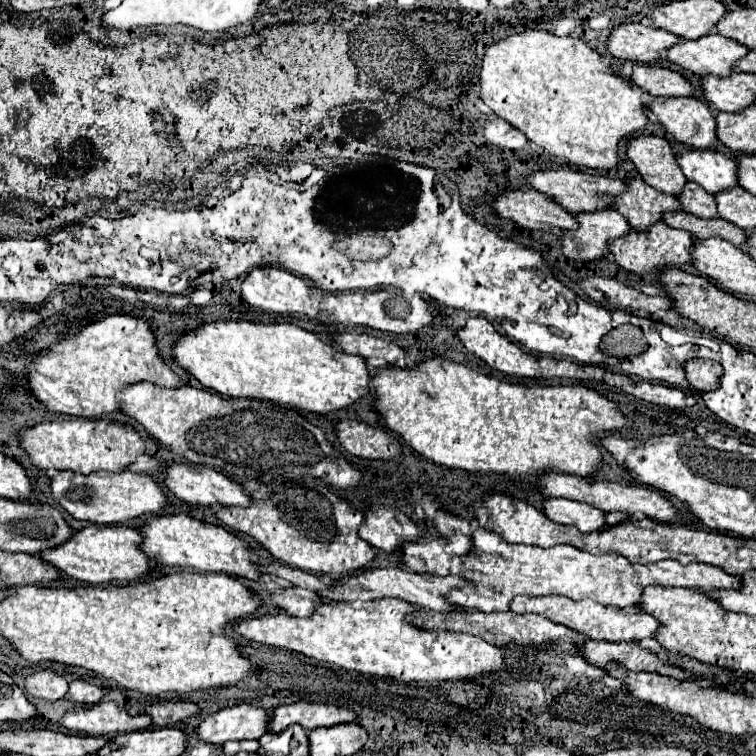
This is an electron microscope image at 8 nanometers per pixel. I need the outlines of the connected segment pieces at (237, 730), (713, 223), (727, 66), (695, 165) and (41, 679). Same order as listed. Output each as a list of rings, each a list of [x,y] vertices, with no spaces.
[[[237,704],[203,720],[197,728],[197,738],[209,744],[247,738],[259,740],[269,730],[269,724],[271,716],[267,710],[251,704]]]
[[[667,212],[661,218],[667,226],[671,228],[681,228],[687,230],[691,236],[703,240],[703,238],[723,238],[731,244],[735,244],[737,248],[741,248],[745,244],[745,230],[741,230],[739,226],[733,226],[731,222],[723,220],[723,218],[697,218],[693,214],[687,212]]]
[[[707,34],[697,40],[677,42],[667,50],[665,58],[679,68],[691,70],[693,74],[729,76],[733,62],[743,58],[747,52],[749,50],[745,46],[737,46],[737,42],[729,42],[719,34]]]
[[[687,150],[675,154],[675,160],[687,180],[697,182],[709,194],[737,186],[737,162],[715,150]]]
[[[39,670],[25,678],[25,690],[33,698],[43,700],[59,700],[67,692],[67,682],[63,676],[51,672],[51,670]]]

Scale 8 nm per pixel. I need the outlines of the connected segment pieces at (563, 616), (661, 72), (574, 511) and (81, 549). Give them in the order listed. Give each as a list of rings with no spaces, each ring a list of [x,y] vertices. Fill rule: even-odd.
[[[517,596],[511,600],[509,608],[517,614],[523,612],[535,612],[541,614],[545,618],[549,618],[555,624],[563,624],[579,634],[583,634],[585,638],[591,640],[605,640],[605,642],[633,642],[633,640],[643,640],[643,638],[653,638],[653,634],[659,628],[659,622],[645,614],[645,612],[635,612],[635,610],[627,610],[627,608],[613,608],[613,606],[603,606],[597,602],[589,602],[589,600],[581,600],[581,602],[573,602],[565,596]]]
[[[635,64],[629,82],[637,84],[651,96],[691,96],[693,86],[679,74],[663,66]]]
[[[547,498],[543,502],[543,512],[557,524],[577,526],[579,532],[593,532],[605,528],[605,512],[589,508],[589,504],[565,500],[565,498]]]
[[[115,524],[85,526],[77,532],[73,532],[73,536],[67,542],[63,542],[61,546],[39,552],[39,558],[45,564],[55,566],[61,576],[81,580],[85,584],[111,584],[113,580],[131,582],[131,580],[145,576],[149,572],[151,564],[155,564],[149,558],[145,558],[139,544],[141,544],[139,532],[129,526],[115,526]]]

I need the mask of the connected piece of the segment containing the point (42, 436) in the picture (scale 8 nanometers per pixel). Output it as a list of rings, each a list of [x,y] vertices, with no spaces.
[[[53,420],[41,422],[29,428],[21,428],[19,446],[27,452],[33,466],[41,470],[73,470],[81,474],[91,474],[97,470],[121,472],[135,462],[139,454],[145,452],[145,444],[135,428],[109,422],[109,420]]]

